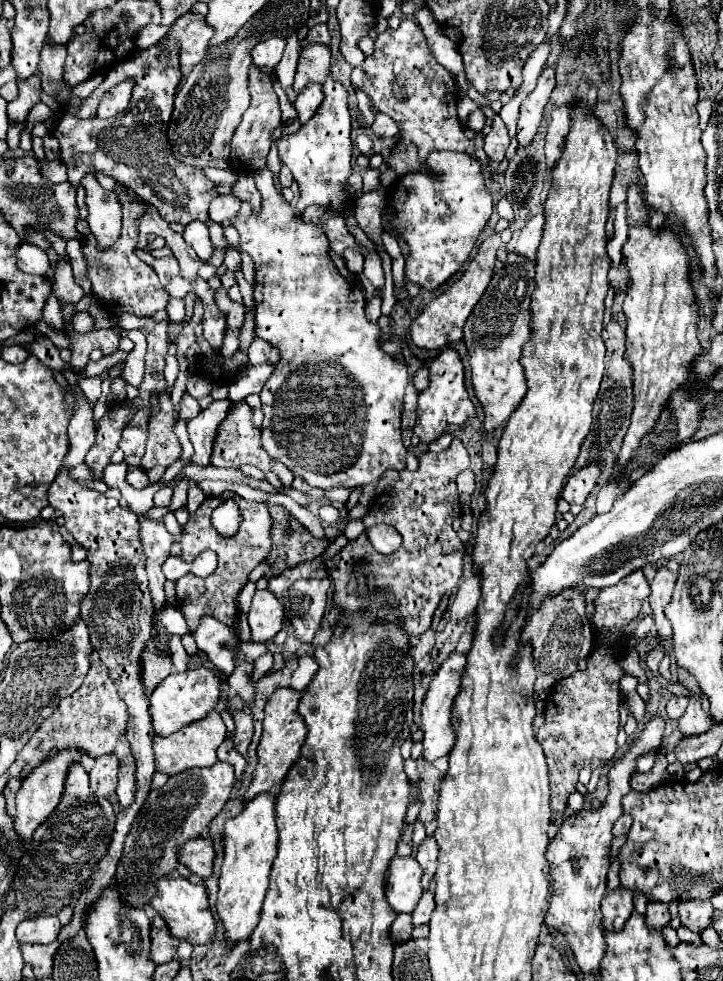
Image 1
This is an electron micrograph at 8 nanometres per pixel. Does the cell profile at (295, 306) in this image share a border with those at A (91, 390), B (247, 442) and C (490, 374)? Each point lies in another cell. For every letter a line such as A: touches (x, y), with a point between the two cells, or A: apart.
A: apart
B: touches (273, 457)
C: apart

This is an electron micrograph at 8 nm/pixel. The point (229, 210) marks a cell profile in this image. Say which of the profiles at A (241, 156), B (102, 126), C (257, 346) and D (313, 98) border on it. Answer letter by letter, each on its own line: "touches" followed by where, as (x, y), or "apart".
A: apart
B: touches (208, 209)
C: apart
D: apart

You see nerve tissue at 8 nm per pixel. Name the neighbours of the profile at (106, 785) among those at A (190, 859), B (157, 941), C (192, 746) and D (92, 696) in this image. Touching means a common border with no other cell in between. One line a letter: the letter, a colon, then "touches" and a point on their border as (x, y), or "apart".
A: apart
B: apart
C: apart
D: touches (104, 754)

